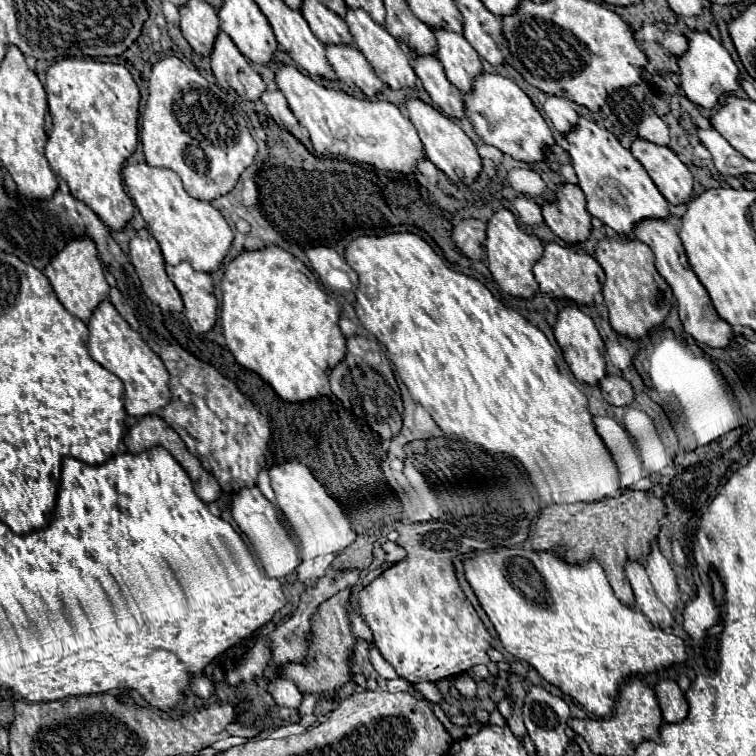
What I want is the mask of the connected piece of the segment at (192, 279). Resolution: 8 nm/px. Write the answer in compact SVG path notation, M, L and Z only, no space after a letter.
M187 262L177 266L167 264L165 270L185 302L185 316L193 332L209 332L217 318L217 300L213 296L211 276L207 272L193 270Z

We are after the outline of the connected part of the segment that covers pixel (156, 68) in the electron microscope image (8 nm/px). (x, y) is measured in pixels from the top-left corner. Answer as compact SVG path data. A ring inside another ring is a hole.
M169 56L153 64L147 90L149 98L141 118L141 144L147 164L171 168L173 172L177 172L179 178L183 180L187 194L197 200L211 202L219 196L229 194L235 188L241 172L253 164L257 156L257 144L249 134L245 118L239 114L233 102L229 102L227 92L217 84L205 80L197 68L187 66L177 56Z

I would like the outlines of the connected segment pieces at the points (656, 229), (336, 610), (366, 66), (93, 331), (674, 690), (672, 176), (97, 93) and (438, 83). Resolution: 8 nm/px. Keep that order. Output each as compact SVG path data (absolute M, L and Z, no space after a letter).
M643 218L641 222L635 224L635 236L645 242L653 254L655 254L655 268L657 272L665 278L665 282L671 286L673 296L677 298L677 306L679 306L679 318L683 322L685 332L689 332L697 342L709 344L713 348L723 348L729 346L731 338L733 338L733 330L731 326L719 318L719 314L715 312L711 298L705 290L705 286L699 282L699 278L695 276L695 272L691 270L683 244L679 242L679 236L675 232L675 224L671 224L665 218Z
M349 590L335 594L333 598L329 598L327 602L323 602L317 608L317 614L313 616L313 634L311 634L309 654L307 654L305 662L289 664L283 668L283 676L293 680L303 694L323 694L325 696L333 690L339 690L345 682L351 680L349 664L351 664L355 638L351 634L347 610L343 606L343 602L347 602L345 598L349 598Z
M325 44L325 52L337 78L357 94L373 98L379 90L383 90L383 82L377 78L371 64L355 46Z
M103 300L91 314L89 322L89 354L95 362L99 362L109 372L117 374L125 384L125 410L131 416L155 414L161 410L169 400L169 372L163 366L161 358L143 342L141 334L129 326L127 320L115 310L109 300Z
M665 678L665 680L657 682L655 692L657 692L659 706L661 706L665 722L673 724L673 722L683 722L687 718L689 704L687 704L685 694L681 692L681 688L677 686L675 680Z
M635 138L631 144L631 154L643 164L669 204L685 204L691 198L693 176L671 148Z
M63 58L47 68L45 90L53 118L53 132L45 146L51 168L69 184L71 194L85 202L111 230L123 228L135 212L123 190L121 168L137 146L137 84L121 64Z
M419 54L411 60L411 66L413 66L415 74L421 78L423 88L429 92L431 100L447 116L455 116L455 118L465 116L465 106L463 106L461 92L447 80L447 76L443 74L441 62L435 56Z

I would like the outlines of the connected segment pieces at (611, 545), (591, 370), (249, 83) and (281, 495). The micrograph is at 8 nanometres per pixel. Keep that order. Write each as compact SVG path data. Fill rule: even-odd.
M625 490L615 498L605 498L599 502L567 502L567 504L541 505L541 511L536 518L533 532L529 541L533 550L543 550L559 556L569 564L583 564L587 560L597 560L615 592L615 596L625 604L633 606L635 596L631 584L623 572L625 542L627 536L643 534L649 530L649 536L657 536L659 522L665 516L665 502L657 498L651 490ZM617 538L621 542L617 542Z
M567 304L557 314L553 334L555 334L557 344L561 346L565 362L569 364L575 378L595 386L605 376L605 344L597 332L593 320L587 314L583 314L575 304Z
M219 32L213 44L211 70L223 88L233 88L243 100L257 100L265 92L265 84L253 62L239 52L225 32Z
M285 462L281 466L269 468L271 488L275 492L275 500L285 520L289 522L293 534L299 540L301 558L315 558L327 552L341 552L355 540L355 532L351 530L349 520L345 518L339 504L325 492L325 488L313 478L311 470L301 462Z

